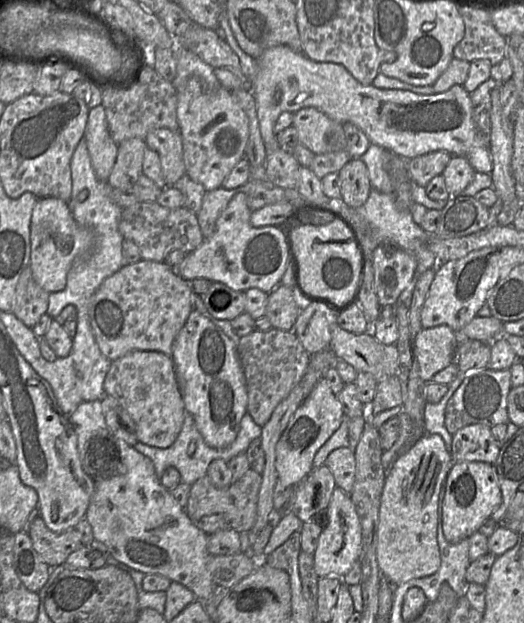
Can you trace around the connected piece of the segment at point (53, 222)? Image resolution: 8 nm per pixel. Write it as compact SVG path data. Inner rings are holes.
M56 197L38 198L30 223L30 268L37 284L48 293L62 291L66 287L67 274L75 258L93 245L92 231L79 225L74 219L68 201Z

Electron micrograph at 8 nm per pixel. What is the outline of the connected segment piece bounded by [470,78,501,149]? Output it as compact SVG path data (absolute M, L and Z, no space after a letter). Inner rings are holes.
M490 78L470 92L473 105L473 119L476 125L475 147L490 149L491 115L492 115L492 91L498 85L498 81Z

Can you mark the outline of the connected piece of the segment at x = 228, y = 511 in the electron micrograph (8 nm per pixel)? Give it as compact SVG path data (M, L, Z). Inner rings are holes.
M249 469L238 481L228 487L218 489L204 476L191 485L185 512L190 519L199 519L212 514L223 515L231 529L239 533L249 533L257 518L258 495L262 483L262 475Z

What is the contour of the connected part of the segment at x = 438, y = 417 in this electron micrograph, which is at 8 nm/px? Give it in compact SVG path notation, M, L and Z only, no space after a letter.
M466 375L458 376L448 385L447 393L437 403L426 402L424 408L424 433L438 434L451 452L452 434L445 427L445 408L448 400L465 379Z

